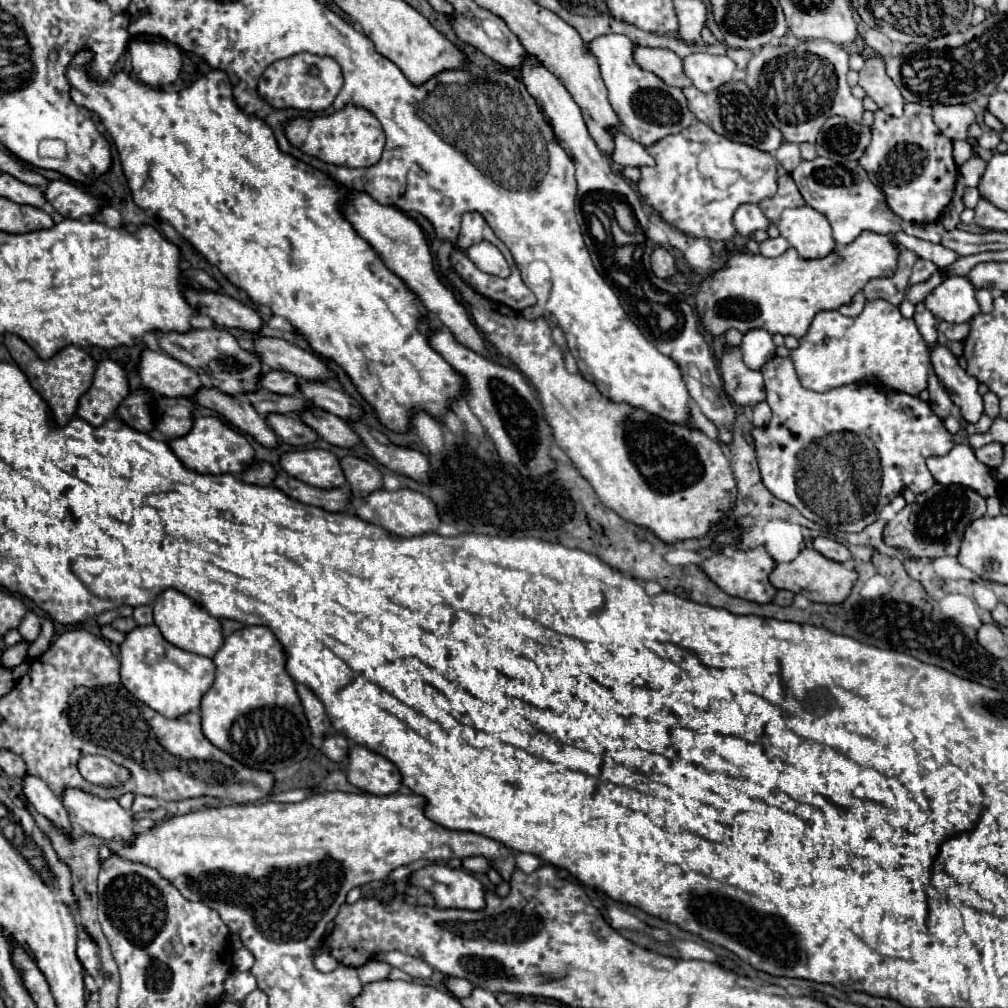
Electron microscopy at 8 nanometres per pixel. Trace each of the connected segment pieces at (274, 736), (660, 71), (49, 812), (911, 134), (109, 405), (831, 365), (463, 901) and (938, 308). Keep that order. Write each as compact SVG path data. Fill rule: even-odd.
M247 625L229 637L213 657L215 683L201 701L203 735L243 765L279 773L307 757L311 729L295 683L285 671L285 653L271 629Z
M637 47L635 49L635 61L639 67L655 73L657 77L661 77L663 81L667 81L667 85L675 85L675 87L689 87L691 79L683 73L683 61L677 53L673 53L671 49L661 49L661 47Z
M27 773L21 779L23 785L23 793L29 799L29 803L47 819L51 819L61 831L69 833L69 815L61 803L61 799L47 787L45 781L41 781L39 777Z
M905 103L905 113L901 117L891 117L877 109L871 133L873 139L859 159L859 165L863 165L871 181L883 189L887 205L905 221L937 221L953 197L959 167L953 161L953 143L939 133L931 119L931 107Z
M105 359L97 365L89 391L79 399L77 415L97 427L113 417L119 403L129 395L129 385L121 365Z
M875 299L867 301L865 309L857 317L845 317L839 311L819 311L807 331L805 337L799 339L799 347L791 349L791 357L795 363L795 371L803 387L811 391L829 391L847 383L861 383L861 381L879 381L885 389L891 391L905 391L911 395L919 395L927 387L927 373L929 373L929 351L927 345L917 331L913 319L905 319L899 309L895 309L889 301Z
M427 865L411 875L411 881L435 895L437 907L481 911L485 907L483 885L463 869Z
M947 277L941 285L937 285L925 301L927 309L943 321L965 323L979 313L979 305L975 301L975 287L967 277Z

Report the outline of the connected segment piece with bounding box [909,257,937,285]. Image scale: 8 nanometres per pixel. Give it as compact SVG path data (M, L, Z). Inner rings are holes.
M917 259L915 267L913 267L913 273L911 273L911 279L909 279L909 285L913 283L921 283L925 279L929 279L933 273L937 271L937 265L931 263L931 261L925 261L925 259Z

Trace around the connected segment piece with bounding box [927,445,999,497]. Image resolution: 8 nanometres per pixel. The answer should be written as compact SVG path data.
M955 445L943 457L929 457L927 467L937 483L967 485L983 497L999 497L997 481L987 465L983 465L969 445Z

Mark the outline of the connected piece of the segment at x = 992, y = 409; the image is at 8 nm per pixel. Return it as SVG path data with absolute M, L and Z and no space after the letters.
M987 391L987 393L983 395L983 401L985 401L985 413L987 413L991 419L999 417L999 399L997 399L997 395L991 393L991 391Z

